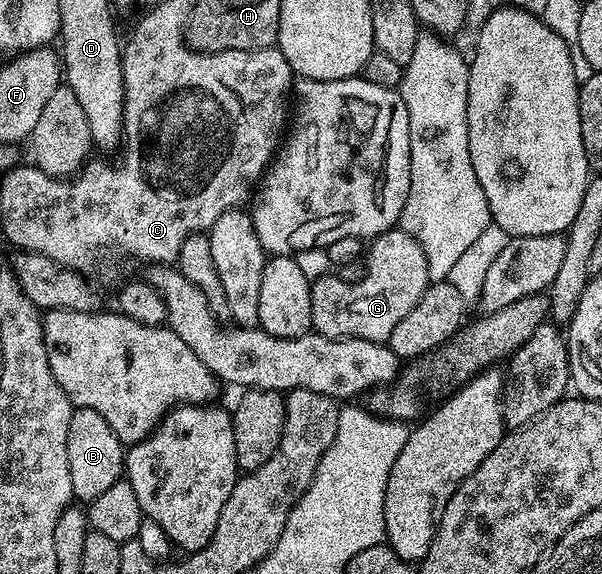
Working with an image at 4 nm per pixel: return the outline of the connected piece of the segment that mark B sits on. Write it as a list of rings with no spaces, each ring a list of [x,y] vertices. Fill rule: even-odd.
[[[77,407],[72,416],[72,424],[68,424],[68,472],[72,472],[72,492],[79,503],[89,504],[101,496],[112,484],[116,484],[124,474],[124,447],[122,441],[108,428],[108,420],[100,416],[100,412],[92,412],[92,408]]]

